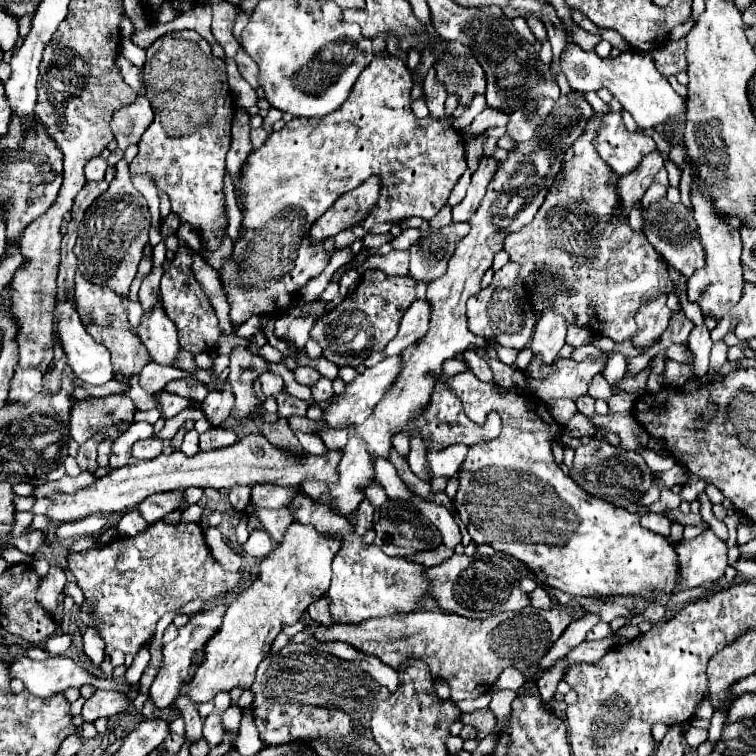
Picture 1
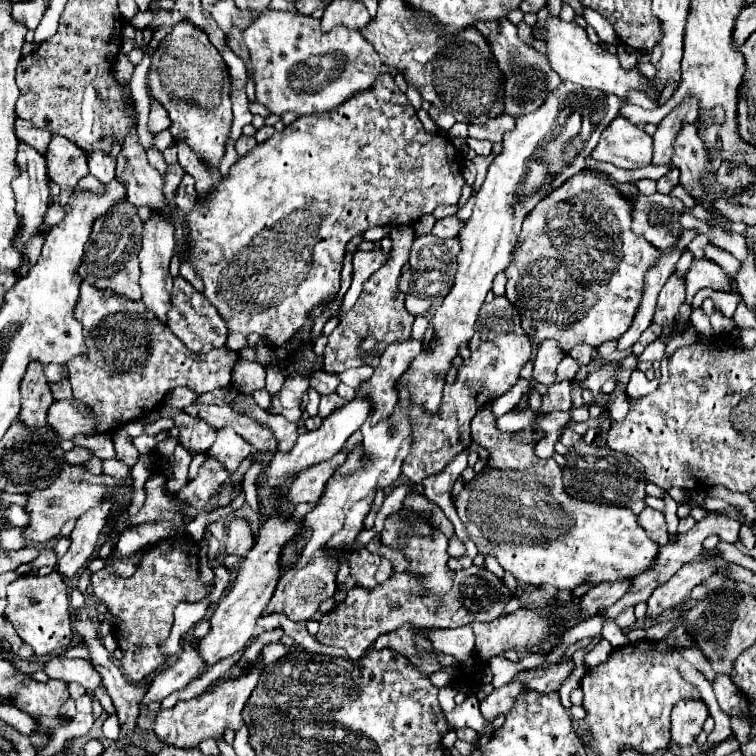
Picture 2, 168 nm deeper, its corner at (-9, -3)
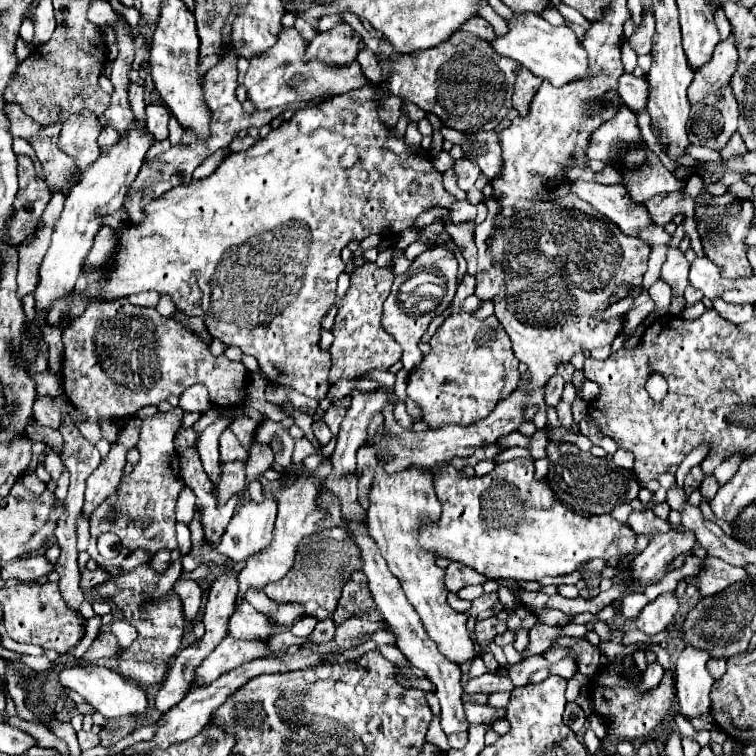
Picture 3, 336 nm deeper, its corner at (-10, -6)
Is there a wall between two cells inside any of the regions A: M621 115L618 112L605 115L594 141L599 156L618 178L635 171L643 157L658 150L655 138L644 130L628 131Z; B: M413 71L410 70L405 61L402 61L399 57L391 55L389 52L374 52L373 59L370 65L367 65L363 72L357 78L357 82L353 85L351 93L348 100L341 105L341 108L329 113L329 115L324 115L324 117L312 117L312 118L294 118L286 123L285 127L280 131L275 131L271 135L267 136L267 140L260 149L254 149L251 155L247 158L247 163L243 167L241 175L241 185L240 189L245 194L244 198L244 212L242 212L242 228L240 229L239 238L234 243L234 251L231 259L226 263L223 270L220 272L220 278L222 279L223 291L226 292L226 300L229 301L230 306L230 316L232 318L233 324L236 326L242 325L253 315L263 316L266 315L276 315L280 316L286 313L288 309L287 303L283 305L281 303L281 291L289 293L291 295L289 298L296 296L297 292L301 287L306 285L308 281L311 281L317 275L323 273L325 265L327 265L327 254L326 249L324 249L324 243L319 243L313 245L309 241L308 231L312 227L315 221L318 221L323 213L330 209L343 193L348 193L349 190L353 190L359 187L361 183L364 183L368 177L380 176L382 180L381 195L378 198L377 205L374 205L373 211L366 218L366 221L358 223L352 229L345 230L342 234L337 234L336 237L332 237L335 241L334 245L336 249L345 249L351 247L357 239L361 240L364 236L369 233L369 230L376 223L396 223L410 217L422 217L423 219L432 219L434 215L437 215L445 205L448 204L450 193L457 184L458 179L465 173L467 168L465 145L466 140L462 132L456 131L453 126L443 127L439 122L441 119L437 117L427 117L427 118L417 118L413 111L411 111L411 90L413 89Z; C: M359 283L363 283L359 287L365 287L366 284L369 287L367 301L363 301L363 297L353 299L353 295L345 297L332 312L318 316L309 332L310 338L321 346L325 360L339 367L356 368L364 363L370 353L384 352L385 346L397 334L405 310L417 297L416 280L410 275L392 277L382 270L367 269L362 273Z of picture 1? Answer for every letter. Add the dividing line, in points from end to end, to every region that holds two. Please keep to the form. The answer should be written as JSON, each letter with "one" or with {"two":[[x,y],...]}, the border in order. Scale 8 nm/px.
{"A":"one","B":"one","C":"one"}

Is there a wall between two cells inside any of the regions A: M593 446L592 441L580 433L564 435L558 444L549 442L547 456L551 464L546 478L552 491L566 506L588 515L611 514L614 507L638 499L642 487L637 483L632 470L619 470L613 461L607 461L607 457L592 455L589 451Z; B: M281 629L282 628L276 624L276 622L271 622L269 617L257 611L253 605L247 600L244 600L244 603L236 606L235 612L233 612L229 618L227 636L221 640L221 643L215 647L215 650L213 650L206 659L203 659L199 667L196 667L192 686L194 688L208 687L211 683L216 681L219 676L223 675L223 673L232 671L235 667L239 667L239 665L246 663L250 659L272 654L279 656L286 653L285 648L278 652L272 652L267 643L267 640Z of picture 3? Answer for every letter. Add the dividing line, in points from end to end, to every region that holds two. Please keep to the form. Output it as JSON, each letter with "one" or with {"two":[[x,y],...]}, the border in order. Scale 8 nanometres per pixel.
{"A":{"two":[[560,442],[572,442],[582,450],[588,451]]},"B":{"two":[[227,634],[235,638],[266,642]]}}

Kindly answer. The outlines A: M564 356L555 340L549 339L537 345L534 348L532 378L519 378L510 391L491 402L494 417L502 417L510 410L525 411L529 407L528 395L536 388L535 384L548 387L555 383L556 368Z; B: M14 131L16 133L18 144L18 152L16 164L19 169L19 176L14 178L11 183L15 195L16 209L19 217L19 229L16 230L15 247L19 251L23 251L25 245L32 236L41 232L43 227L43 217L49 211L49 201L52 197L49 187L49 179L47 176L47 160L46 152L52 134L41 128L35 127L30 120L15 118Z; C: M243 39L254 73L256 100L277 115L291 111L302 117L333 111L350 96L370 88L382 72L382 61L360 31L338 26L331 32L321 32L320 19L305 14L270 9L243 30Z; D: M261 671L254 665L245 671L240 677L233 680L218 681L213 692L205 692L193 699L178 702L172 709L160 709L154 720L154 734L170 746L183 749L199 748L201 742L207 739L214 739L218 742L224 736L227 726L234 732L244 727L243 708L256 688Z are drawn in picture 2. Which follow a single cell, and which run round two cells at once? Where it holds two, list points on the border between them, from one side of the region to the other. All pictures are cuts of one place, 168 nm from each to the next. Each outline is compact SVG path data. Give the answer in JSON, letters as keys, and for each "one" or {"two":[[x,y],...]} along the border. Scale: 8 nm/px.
{"A":{"two":[[529,380],[526,390],[514,406],[515,409]]},"B":{"two":[[19,141],[28,143],[44,155]]},"C":"one","D":"one"}

